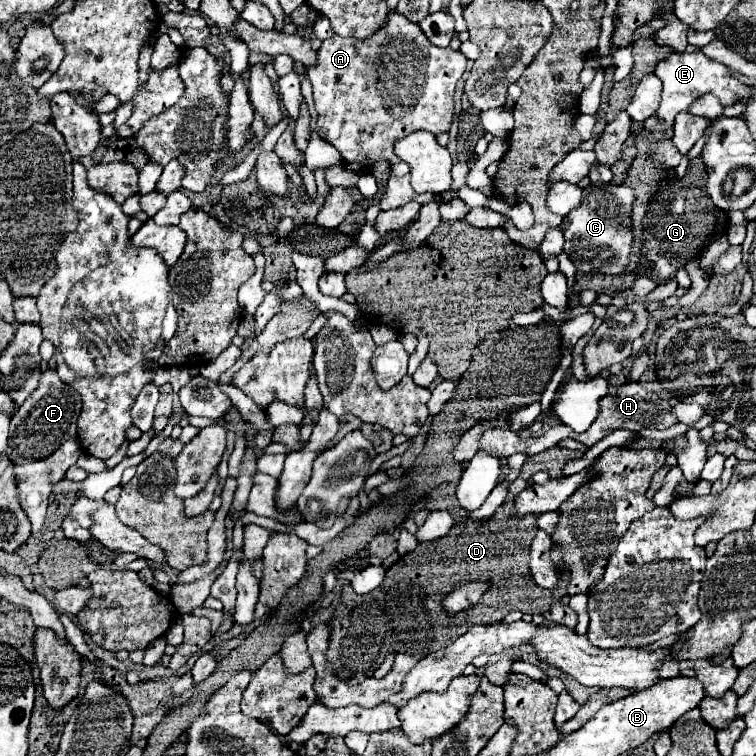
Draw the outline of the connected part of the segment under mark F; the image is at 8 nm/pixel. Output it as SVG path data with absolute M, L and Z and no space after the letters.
M55 370L41 374L39 388L17 408L11 418L7 456L13 464L29 464L51 456L65 440L77 436L77 418L81 410L81 398L73 388L59 380Z

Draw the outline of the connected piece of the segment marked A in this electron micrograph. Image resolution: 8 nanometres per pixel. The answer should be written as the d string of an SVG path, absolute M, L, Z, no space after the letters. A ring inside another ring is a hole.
M389 12L385 26L363 40L333 34L323 40L317 50L317 62L307 68L307 76L313 86L313 108L317 114L315 132L331 142L345 162L355 162L367 172L373 172L379 162L387 162L391 166L399 164L401 160L393 154L393 140L415 130L429 130L433 134L449 130L455 114L453 92L465 72L465 66L467 58L459 50L431 44L419 24L407 20L399 12Z

